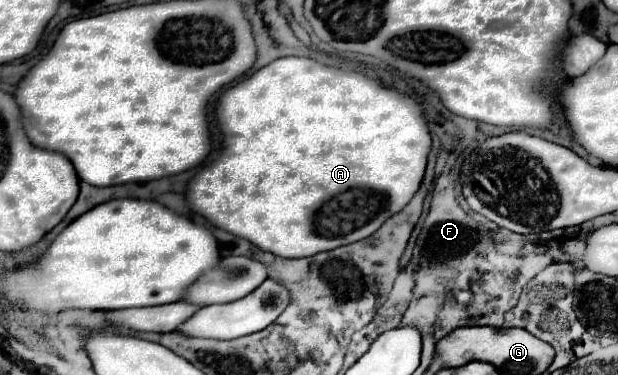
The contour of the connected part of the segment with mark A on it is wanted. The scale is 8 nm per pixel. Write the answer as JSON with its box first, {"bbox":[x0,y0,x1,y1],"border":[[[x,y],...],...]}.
{"bbox":[185,57,431,259],"border":[[[283,57],[261,67],[249,79],[233,85],[219,97],[216,114],[223,135],[223,146],[215,159],[187,183],[185,201],[189,209],[203,215],[211,225],[227,233],[233,233],[241,239],[247,239],[249,243],[253,243],[263,251],[269,251],[279,257],[291,257],[291,259],[311,257],[321,251],[331,251],[335,247],[343,247],[373,235],[391,215],[399,213],[409,203],[409,199],[417,193],[425,173],[427,155],[431,149],[427,123],[423,119],[419,105],[411,97],[397,93],[395,89],[383,87],[361,73],[353,73],[353,71],[345,73],[341,69],[329,69],[305,57]]]}

